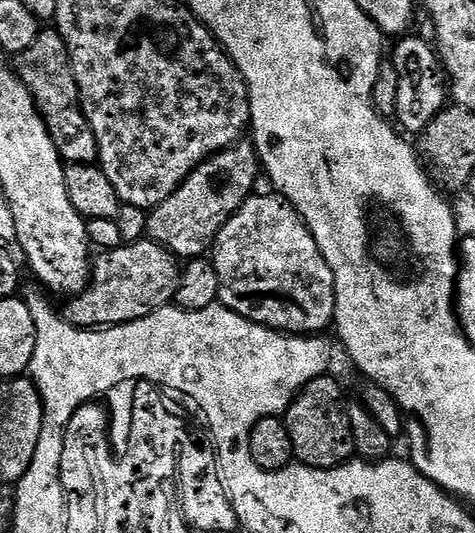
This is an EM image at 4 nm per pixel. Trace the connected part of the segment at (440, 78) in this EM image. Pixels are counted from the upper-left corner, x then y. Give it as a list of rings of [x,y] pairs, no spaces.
[[[404,37],[397,42],[400,44],[393,49],[392,55],[390,51],[390,61],[394,69],[398,69],[398,109],[395,118],[400,119],[399,126],[405,132],[419,133],[430,125],[430,121],[434,121],[439,111],[444,110],[450,99],[450,84],[435,46],[429,40],[427,43],[424,39],[412,38]]]

